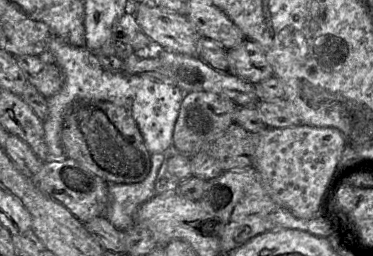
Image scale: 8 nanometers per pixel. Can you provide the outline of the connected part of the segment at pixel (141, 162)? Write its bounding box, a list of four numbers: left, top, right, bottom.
[62,101,151,184]

